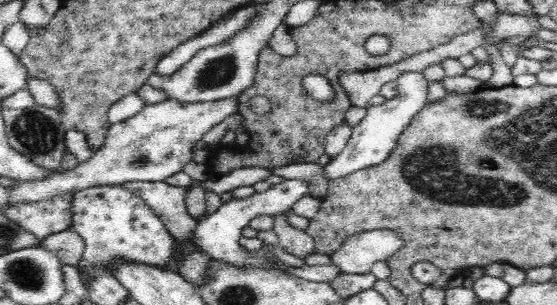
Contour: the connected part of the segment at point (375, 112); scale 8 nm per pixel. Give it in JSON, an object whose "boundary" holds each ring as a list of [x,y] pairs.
{"boundary":[[[403,72],[396,82],[399,89],[397,97],[387,100],[387,103],[379,107],[369,107],[365,118],[352,128],[352,136],[345,149],[337,157],[331,158],[327,165],[324,165],[323,170],[327,178],[345,177],[359,169],[381,165],[391,156],[394,148],[397,147],[401,133],[409,127],[411,121],[428,103],[428,82],[423,72]]]}

